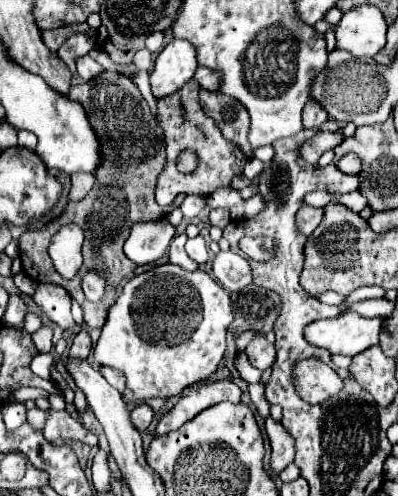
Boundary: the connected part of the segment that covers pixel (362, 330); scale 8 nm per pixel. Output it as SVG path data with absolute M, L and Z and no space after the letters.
M356 312L326 320L314 320L306 326L304 338L312 346L326 348L330 354L354 356L378 344L382 318L362 318Z

